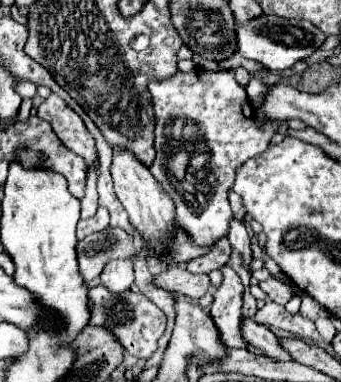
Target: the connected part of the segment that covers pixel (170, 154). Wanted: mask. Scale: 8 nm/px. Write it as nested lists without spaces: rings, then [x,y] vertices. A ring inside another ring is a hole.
[[[195,67],[189,73],[177,71],[173,79],[151,81],[149,91],[153,95],[153,111],[155,111],[155,151],[157,157],[151,165],[151,173],[169,193],[175,203],[177,223],[191,235],[197,245],[211,245],[229,231],[229,219],[233,211],[229,207],[229,191],[235,181],[235,173],[241,163],[261,155],[275,133],[275,125],[259,129],[253,117],[253,105],[245,93],[245,89],[235,81],[233,71],[219,69],[209,71],[203,67]]]

